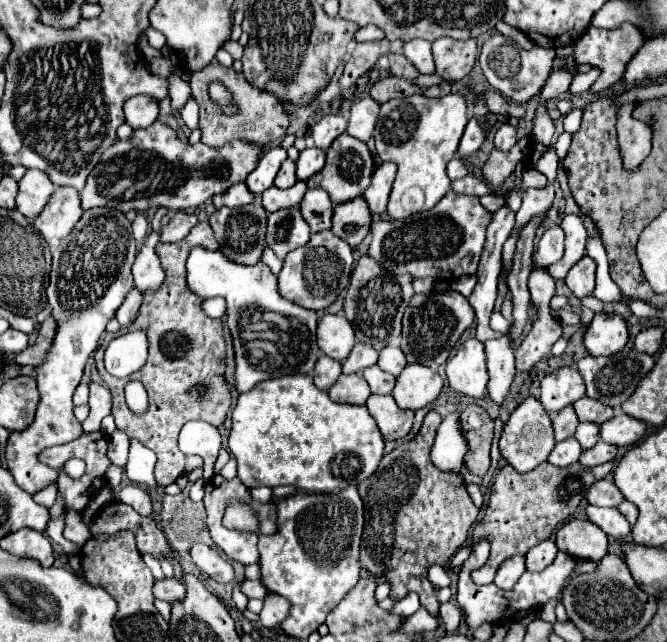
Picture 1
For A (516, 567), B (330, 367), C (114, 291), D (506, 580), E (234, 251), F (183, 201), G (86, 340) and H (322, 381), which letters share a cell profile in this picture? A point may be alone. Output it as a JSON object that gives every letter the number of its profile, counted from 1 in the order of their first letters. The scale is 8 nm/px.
{"A":1,"B":2,"C":3,"D":1,"E":4,"F":5,"G":3,"H":2}

